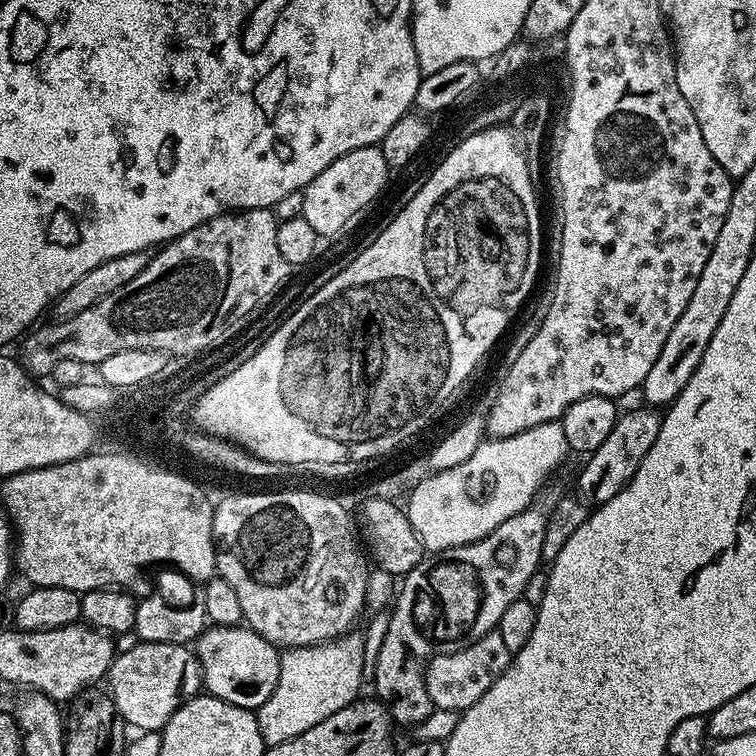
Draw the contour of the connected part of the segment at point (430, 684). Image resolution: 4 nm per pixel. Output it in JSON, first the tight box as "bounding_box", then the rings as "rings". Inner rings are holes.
{"bounding_box":[424,630,514,713],"rings":[[[495,630],[457,648],[460,648],[457,652],[445,651],[433,656],[424,667],[424,681],[433,708],[461,713],[465,708],[474,706],[474,702],[478,702],[478,698],[482,698],[482,694],[490,690],[493,682],[508,669],[514,654],[506,650],[502,634]]]}

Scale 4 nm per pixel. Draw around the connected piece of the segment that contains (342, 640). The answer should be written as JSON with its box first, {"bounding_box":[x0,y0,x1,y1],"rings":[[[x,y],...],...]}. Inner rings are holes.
{"bounding_box":[256,630,364,746],"rings":[[[356,630],[322,644],[285,648],[279,655],[278,686],[256,712],[256,721],[268,746],[306,734],[310,726],[318,726],[318,722],[351,704],[361,695],[360,683],[364,680],[364,640]]]}

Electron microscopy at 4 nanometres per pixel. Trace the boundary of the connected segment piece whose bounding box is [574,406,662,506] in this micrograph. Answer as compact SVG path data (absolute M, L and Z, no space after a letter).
M639 406L629 412L621 411L614 422L614 430L610 430L606 442L598 446L587 457L584 469L580 472L580 481L574 488L575 495L579 496L589 506L599 506L610 502L614 494L618 494L634 478L642 458L646 458L646 450L654 446L658 438L658 430L662 419L661 413L652 406Z

